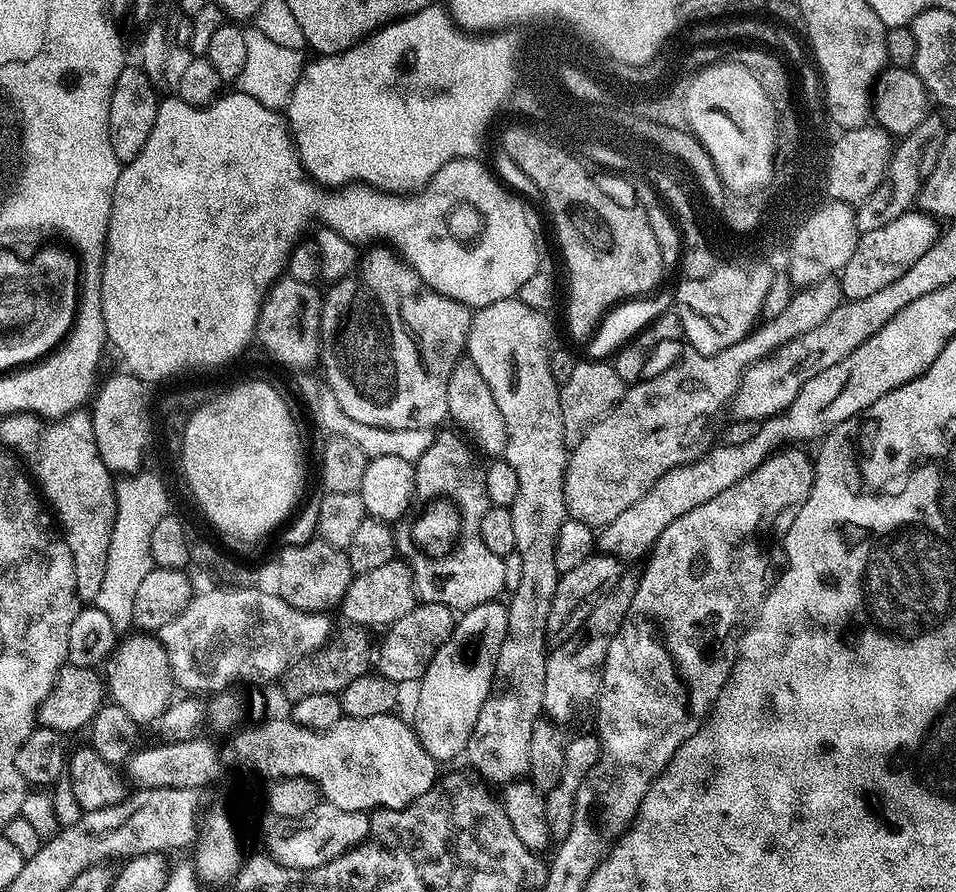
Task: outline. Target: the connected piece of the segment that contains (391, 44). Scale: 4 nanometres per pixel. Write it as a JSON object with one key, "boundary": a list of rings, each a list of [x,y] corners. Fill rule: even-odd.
{"boundary":[[[433,6],[412,12],[408,16],[401,16],[377,28],[375,32],[364,37],[359,44],[353,44],[344,52],[333,56],[320,56],[313,64],[303,65],[303,72],[294,86],[293,94],[286,107],[286,123],[292,133],[296,145],[296,155],[307,175],[317,185],[327,186],[336,190],[341,186],[360,185],[377,189],[385,194],[412,194],[423,189],[428,181],[446,166],[451,160],[466,160],[481,155],[480,143],[484,140],[484,131],[492,120],[496,111],[501,111],[502,105],[509,99],[504,88],[508,88],[508,46],[478,46],[478,40],[471,40],[466,32],[460,40],[416,40],[416,24],[448,24],[451,15],[444,6]]]}

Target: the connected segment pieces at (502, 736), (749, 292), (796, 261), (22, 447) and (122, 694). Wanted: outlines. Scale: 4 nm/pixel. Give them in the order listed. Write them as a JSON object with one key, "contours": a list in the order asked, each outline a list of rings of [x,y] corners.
{"contours":[[[[516,296],[490,302],[490,306],[473,311],[466,349],[467,359],[478,366],[478,374],[486,378],[486,386],[490,386],[494,402],[498,402],[498,410],[502,410],[502,422],[506,422],[508,435],[503,459],[508,460],[510,466],[514,466],[514,474],[518,474],[518,498],[514,498],[511,510],[516,547],[514,556],[520,559],[520,577],[516,580],[512,600],[507,601],[506,642],[502,642],[502,650],[498,650],[498,662],[492,675],[492,692],[482,706],[482,714],[478,714],[478,722],[474,722],[474,734],[470,734],[466,749],[466,760],[472,763],[473,770],[481,776],[477,777],[489,785],[512,786],[528,776],[530,740],[538,729],[536,719],[541,719],[544,710],[546,662],[550,651],[546,621],[550,619],[550,602],[554,602],[554,590],[562,575],[558,566],[554,566],[554,542],[558,542],[558,530],[562,530],[565,520],[569,519],[564,501],[564,475],[568,469],[570,449],[564,443],[560,389],[550,374],[550,349],[553,344],[552,324],[548,319],[549,313],[530,310],[530,306],[526,306],[526,302]]],[[[771,263],[765,267],[724,267],[716,272],[707,283],[686,284],[677,283],[674,288],[674,311],[682,322],[684,331],[683,339],[688,340],[687,347],[698,354],[718,354],[726,350],[726,346],[734,346],[743,336],[747,336],[756,327],[761,317],[762,302],[766,300],[766,294],[770,294],[770,286],[774,279],[774,268]]],[[[840,200],[821,203],[817,214],[812,215],[801,229],[793,234],[791,243],[787,245],[788,276],[797,289],[809,288],[822,280],[835,277],[850,262],[850,254],[854,254],[858,233],[856,230],[856,214],[851,204]]],[[[87,411],[72,412],[44,426],[48,428],[39,428],[37,421],[26,420],[29,419],[12,418],[7,421],[5,443],[8,442],[9,449],[17,448],[24,455],[27,471],[38,481],[39,491],[50,505],[59,527],[60,524],[64,527],[62,543],[70,546],[70,554],[74,558],[77,598],[82,602],[95,602],[106,579],[106,558],[110,558],[110,538],[116,525],[113,473],[109,472],[106,462],[102,462],[98,454],[92,418]]],[[[125,635],[112,649],[112,655],[106,661],[106,692],[111,703],[122,706],[122,710],[126,710],[126,714],[130,714],[136,724],[155,725],[174,699],[170,662],[166,658],[163,644],[155,635],[132,635]]]]}

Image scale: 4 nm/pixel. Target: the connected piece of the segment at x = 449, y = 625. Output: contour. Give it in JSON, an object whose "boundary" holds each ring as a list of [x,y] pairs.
{"boundary":[[[417,603],[415,608],[410,610],[398,622],[387,625],[384,637],[380,640],[380,649],[374,652],[374,668],[387,680],[392,680],[397,686],[404,686],[411,682],[419,681],[420,677],[426,674],[434,654],[450,638],[453,628],[456,626],[457,617],[453,609],[441,604]]]}

